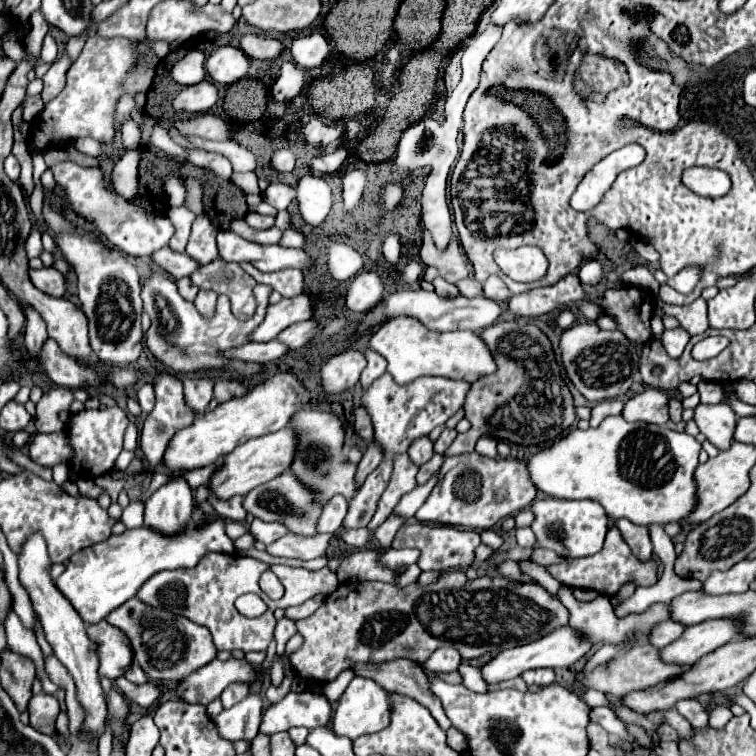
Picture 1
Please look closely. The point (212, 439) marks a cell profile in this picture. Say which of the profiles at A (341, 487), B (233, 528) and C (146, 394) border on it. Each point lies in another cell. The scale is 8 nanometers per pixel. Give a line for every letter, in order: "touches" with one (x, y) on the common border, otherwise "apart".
A: touches (294, 413)
B: apart
C: apart

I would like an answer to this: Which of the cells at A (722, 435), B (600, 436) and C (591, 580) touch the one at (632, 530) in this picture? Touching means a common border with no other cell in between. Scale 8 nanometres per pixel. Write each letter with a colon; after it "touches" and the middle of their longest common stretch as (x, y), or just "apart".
A: apart
B: touches (631, 521)
C: touches (629, 546)

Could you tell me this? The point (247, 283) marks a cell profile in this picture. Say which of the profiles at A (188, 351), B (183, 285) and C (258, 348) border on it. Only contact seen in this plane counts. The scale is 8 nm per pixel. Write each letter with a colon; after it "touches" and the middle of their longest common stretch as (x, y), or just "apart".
A: touches (233, 309)
B: touches (193, 283)
C: apart

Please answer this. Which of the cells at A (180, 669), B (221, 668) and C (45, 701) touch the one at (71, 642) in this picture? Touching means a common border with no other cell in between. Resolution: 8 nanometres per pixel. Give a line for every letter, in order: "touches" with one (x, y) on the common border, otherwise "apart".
A: apart
B: apart
C: apart

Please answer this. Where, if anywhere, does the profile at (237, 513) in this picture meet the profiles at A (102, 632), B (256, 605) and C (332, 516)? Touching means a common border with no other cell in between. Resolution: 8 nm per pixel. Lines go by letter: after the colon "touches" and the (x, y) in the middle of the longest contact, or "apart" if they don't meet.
A: apart
B: apart
C: apart

